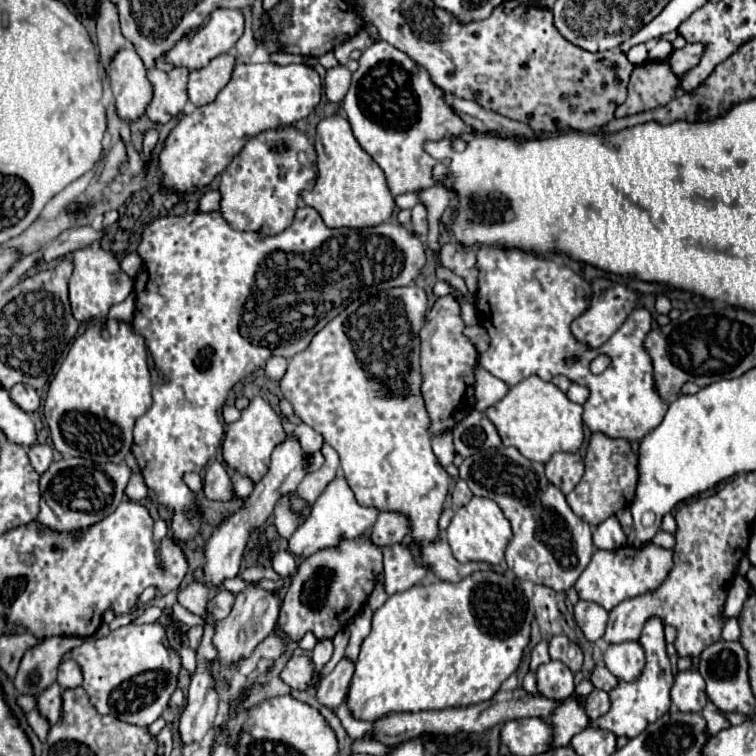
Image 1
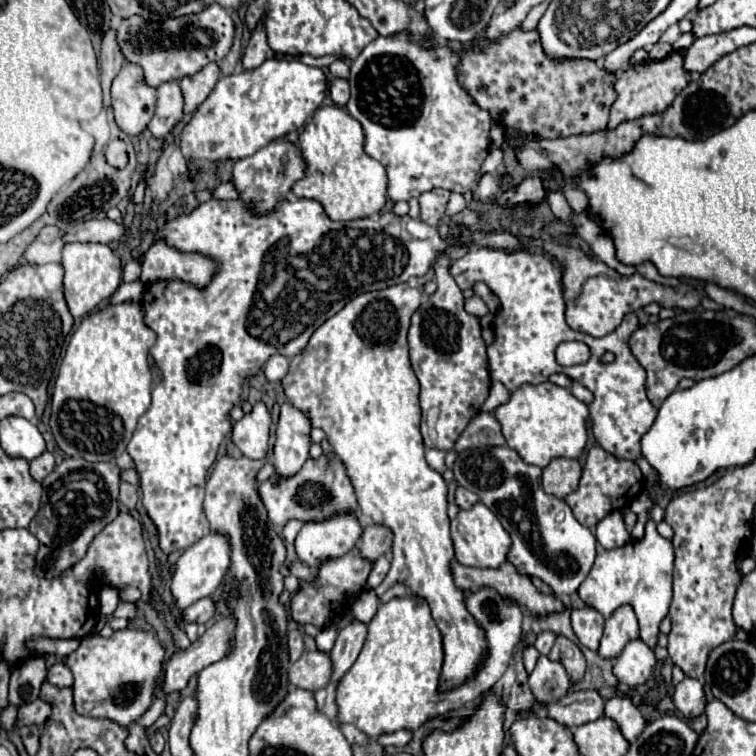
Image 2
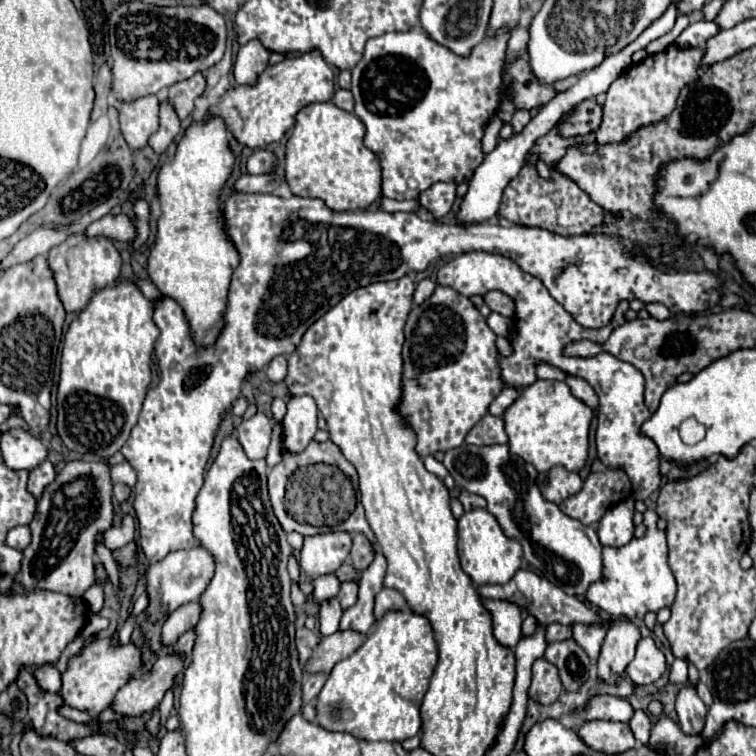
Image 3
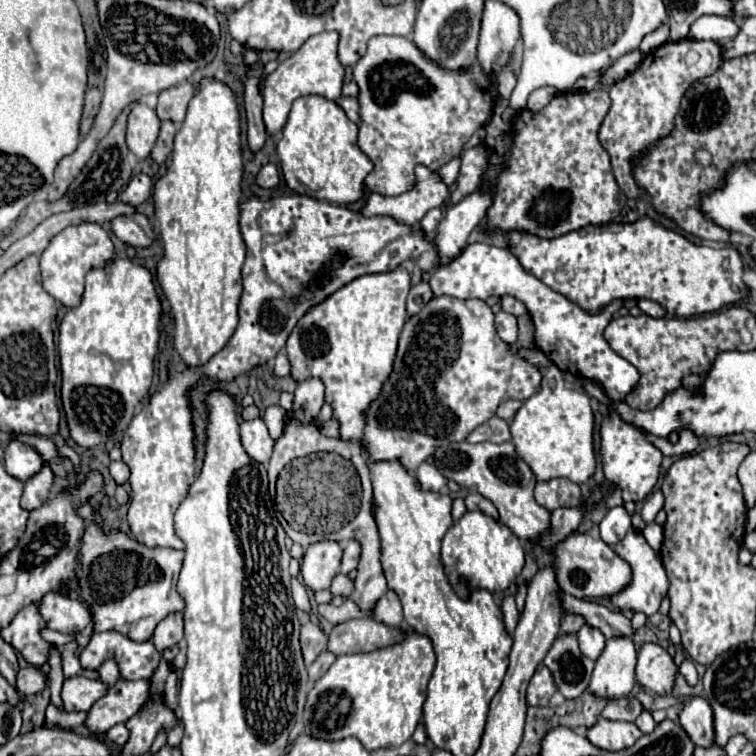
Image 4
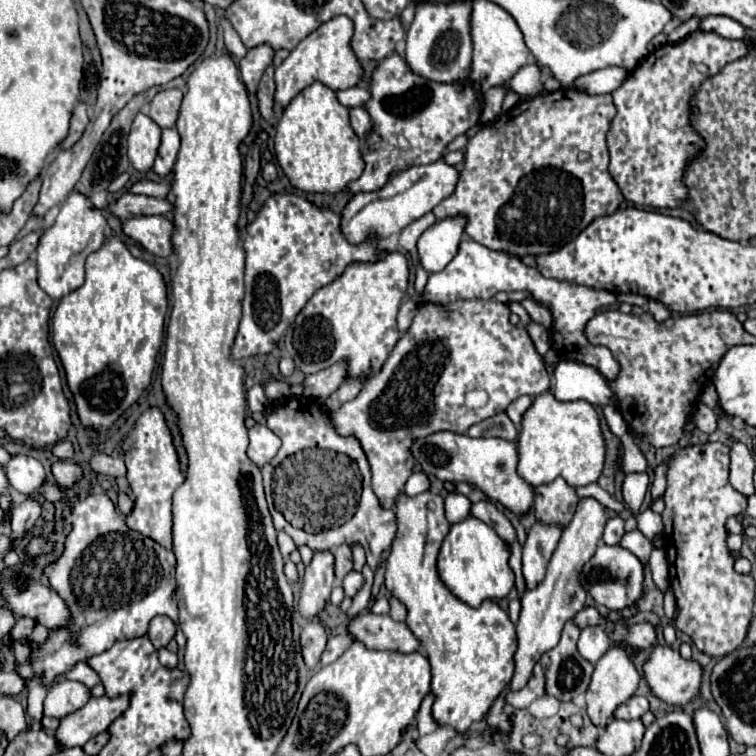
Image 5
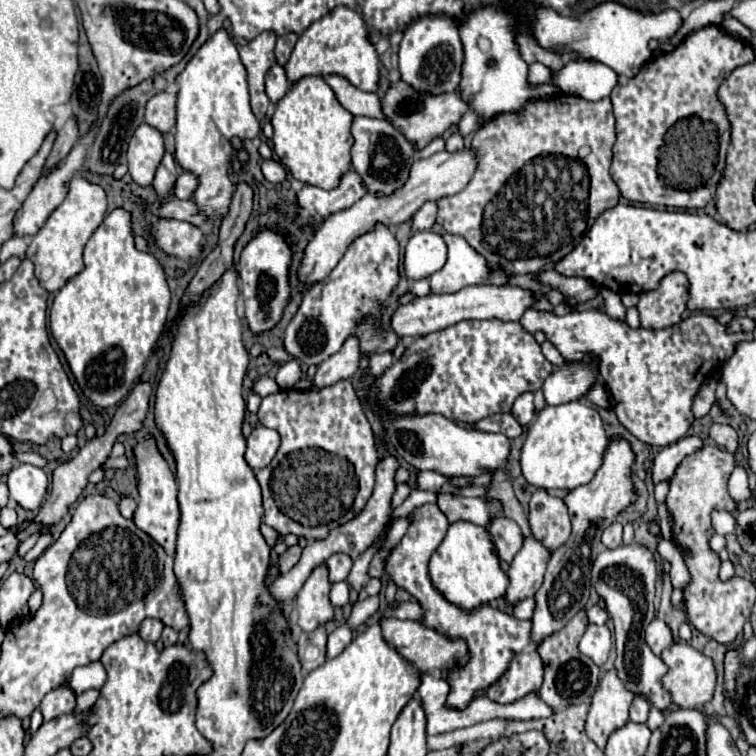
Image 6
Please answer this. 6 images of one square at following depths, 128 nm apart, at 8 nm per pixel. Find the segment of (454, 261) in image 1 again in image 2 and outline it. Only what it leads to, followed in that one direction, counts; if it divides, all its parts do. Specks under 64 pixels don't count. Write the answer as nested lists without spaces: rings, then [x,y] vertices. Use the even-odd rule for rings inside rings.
[[[452,194],[452,196],[450,196],[450,202],[448,202],[448,208],[446,208],[446,220],[448,220],[452,214],[460,212],[460,210],[464,210],[464,196],[462,196],[462,194]],[[476,284],[474,286],[474,294],[476,296],[480,296],[484,302],[486,302],[486,306],[488,306],[488,310],[494,314],[494,312],[498,312],[498,306],[500,306],[500,300],[498,300],[498,296],[486,286],[486,284]]]

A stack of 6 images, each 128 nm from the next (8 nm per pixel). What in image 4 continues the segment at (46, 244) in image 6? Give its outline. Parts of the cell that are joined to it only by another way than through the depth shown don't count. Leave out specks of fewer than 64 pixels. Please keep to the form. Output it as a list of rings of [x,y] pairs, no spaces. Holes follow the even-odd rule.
[[[84,222],[78,226],[66,226],[60,234],[56,234],[50,240],[48,248],[40,256],[44,290],[54,300],[62,302],[66,308],[72,308],[72,304],[80,304],[86,272],[100,264],[108,264],[108,260],[112,260],[112,258],[114,258],[114,244],[112,244],[108,232],[100,224]]]

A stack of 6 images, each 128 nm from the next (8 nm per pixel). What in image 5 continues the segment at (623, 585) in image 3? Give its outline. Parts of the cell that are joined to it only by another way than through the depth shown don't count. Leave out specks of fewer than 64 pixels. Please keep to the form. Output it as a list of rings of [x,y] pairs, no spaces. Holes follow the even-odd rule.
[[[668,460],[654,468],[654,480],[652,480],[652,486],[650,486],[652,498],[658,498],[658,496],[664,494],[664,488],[666,488],[666,470],[668,470]],[[632,530],[632,532],[626,532],[622,536],[622,542],[620,542],[622,548],[630,550],[632,554],[636,554],[642,562],[648,562],[650,558],[650,552],[652,552],[652,542],[640,532],[640,530]]]

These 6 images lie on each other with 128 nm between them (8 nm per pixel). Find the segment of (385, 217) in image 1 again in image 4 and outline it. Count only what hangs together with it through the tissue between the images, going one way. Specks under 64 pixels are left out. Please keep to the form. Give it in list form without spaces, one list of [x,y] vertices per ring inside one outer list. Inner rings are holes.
[[[318,94],[294,100],[282,138],[276,144],[276,154],[284,180],[294,192],[334,204],[360,200],[364,176],[372,172],[372,162],[358,148],[358,126],[348,120],[336,102]]]

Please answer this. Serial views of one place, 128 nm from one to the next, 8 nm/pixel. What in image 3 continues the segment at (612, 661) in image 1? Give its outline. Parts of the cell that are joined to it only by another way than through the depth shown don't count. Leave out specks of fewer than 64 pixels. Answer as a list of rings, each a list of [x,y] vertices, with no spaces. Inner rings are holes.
[[[642,638],[636,648],[634,660],[628,664],[626,674],[638,686],[654,684],[666,672],[666,658],[652,638]]]

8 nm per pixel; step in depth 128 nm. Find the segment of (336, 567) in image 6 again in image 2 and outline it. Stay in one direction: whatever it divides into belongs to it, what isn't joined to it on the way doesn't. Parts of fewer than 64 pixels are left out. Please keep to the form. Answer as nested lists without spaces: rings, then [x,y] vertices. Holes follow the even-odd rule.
[[[370,524],[362,530],[362,540],[360,540],[360,556],[366,560],[376,560],[390,552],[392,548],[392,532],[388,528],[380,528],[378,524]]]

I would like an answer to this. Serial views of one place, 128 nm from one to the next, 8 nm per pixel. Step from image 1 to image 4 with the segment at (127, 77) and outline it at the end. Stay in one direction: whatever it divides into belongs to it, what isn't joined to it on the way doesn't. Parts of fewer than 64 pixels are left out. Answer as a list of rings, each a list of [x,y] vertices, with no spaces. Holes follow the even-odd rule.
[[[138,102],[128,116],[128,132],[126,132],[128,150],[138,160],[146,160],[156,144],[158,132],[160,132],[160,118],[144,102]]]

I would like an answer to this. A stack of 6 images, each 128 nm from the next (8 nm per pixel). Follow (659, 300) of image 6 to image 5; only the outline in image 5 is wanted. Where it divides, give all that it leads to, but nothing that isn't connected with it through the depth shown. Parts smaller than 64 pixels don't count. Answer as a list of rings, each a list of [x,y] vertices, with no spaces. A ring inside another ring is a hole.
[[[650,298],[650,300],[648,300],[648,314],[652,314],[656,322],[664,322],[666,318],[670,318],[672,310],[670,310],[666,304],[662,304],[662,302]]]

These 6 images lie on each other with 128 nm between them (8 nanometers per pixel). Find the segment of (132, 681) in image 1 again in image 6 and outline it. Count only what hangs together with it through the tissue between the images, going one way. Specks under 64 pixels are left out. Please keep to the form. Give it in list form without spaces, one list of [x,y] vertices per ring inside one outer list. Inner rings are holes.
[[[60,686],[42,698],[40,710],[44,720],[54,720],[62,714],[70,714],[74,710],[74,704],[76,704],[76,696],[72,694],[70,686]]]

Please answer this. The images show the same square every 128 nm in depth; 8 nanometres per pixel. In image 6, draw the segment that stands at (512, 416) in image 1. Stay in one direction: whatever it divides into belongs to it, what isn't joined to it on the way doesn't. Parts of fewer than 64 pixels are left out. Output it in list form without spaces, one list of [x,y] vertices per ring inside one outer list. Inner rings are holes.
[[[580,400],[560,406],[544,406],[526,434],[520,456],[522,474],[536,488],[578,488],[594,478],[596,470],[600,468],[600,456],[606,442],[608,438],[596,408],[586,406]]]

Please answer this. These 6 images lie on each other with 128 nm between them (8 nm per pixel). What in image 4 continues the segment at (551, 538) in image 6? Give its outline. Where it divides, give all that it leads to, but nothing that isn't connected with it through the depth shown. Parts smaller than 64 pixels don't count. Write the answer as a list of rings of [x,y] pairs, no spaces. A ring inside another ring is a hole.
[[[552,478],[536,484],[534,498],[550,512],[556,508],[574,508],[580,504],[580,486],[568,478]]]

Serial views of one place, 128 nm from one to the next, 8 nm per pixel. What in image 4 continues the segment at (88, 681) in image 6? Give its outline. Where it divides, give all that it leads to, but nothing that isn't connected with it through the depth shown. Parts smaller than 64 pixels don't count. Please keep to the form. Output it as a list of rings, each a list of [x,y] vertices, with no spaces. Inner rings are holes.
[[[70,642],[60,646],[60,652],[62,652],[62,664],[64,664],[64,678],[72,678],[72,676],[88,676],[88,678],[100,678],[98,676],[98,670],[84,670],[78,662],[78,656],[76,656],[76,648],[78,645],[76,642]]]

